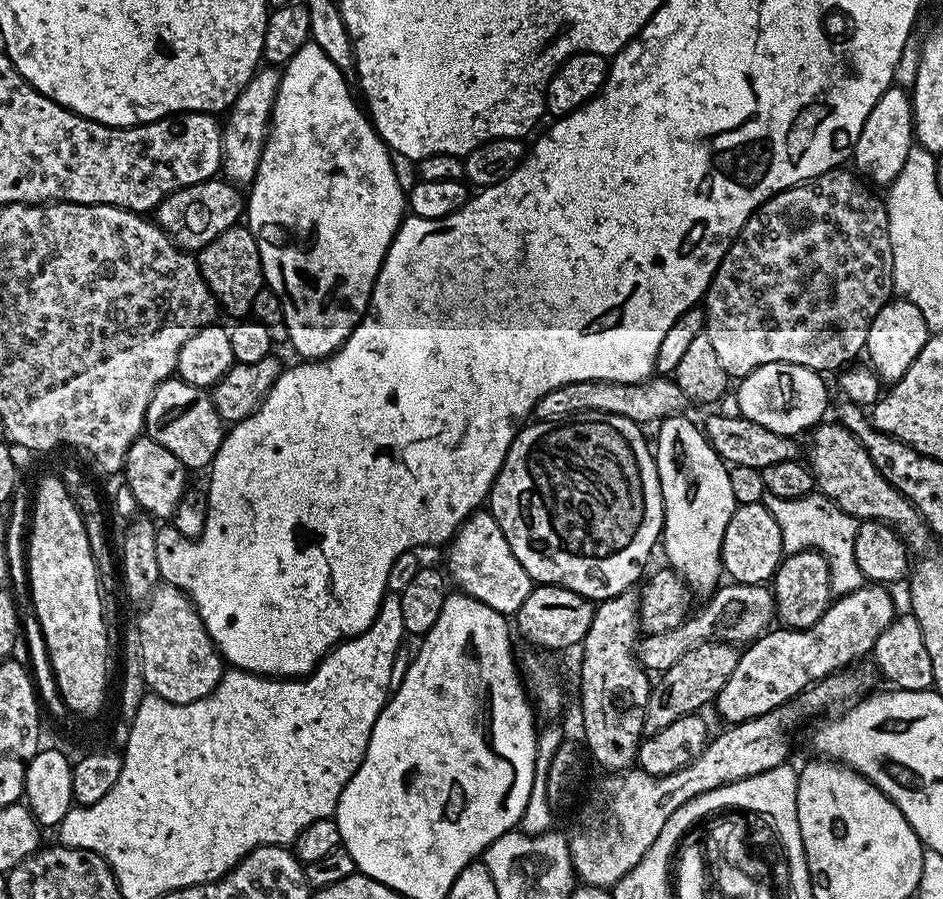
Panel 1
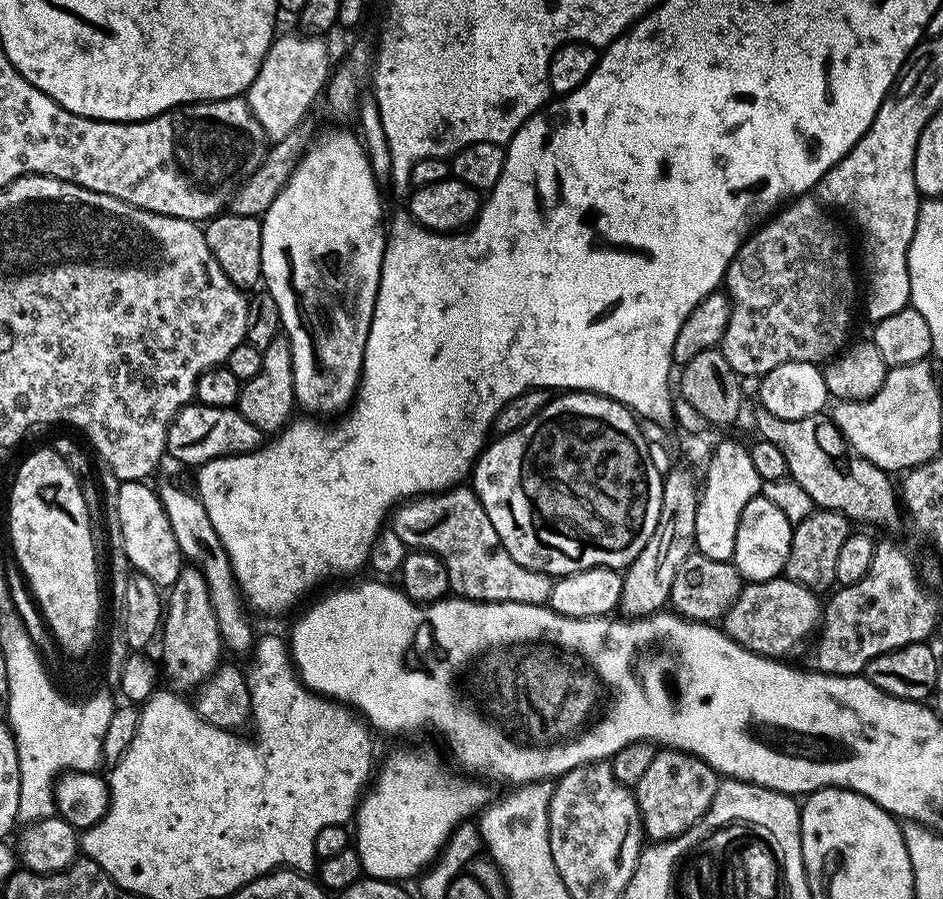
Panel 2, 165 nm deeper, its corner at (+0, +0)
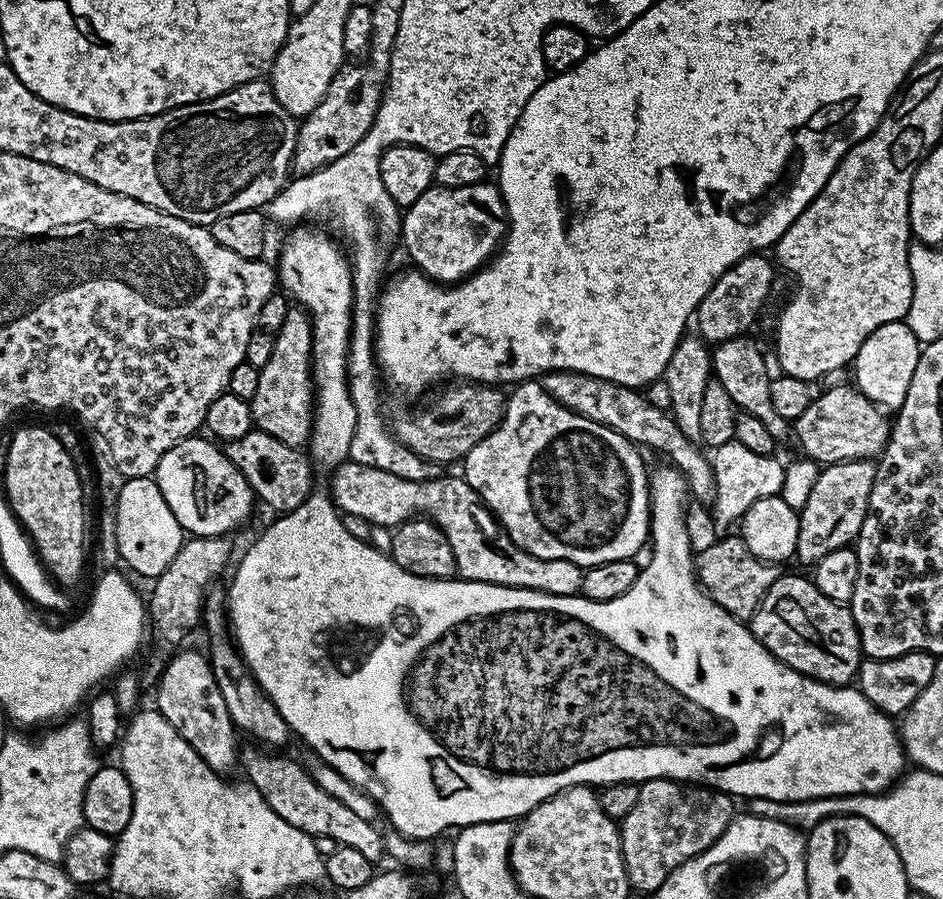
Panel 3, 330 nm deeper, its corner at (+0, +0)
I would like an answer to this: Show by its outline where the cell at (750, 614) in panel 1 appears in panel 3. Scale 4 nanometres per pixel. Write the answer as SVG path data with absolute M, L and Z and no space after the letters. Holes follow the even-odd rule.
M781 574L766 590L766 598L750 621L752 633L785 668L821 680L824 684L848 686L857 679L862 653L860 631L852 617L851 607L834 602L818 590L815 579Z

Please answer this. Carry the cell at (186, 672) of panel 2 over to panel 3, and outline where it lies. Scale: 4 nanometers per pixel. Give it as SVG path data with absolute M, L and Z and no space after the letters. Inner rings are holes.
M177 651L165 663L164 670L154 688L156 691L155 711L160 712L162 718L166 718L166 722L170 722L170 726L174 726L174 730L178 730L178 734L182 734L182 738L186 738L186 742L190 742L190 746L196 751L198 758L202 758L202 762L206 762L206 766L210 766L218 774L228 774L228 771L234 766L237 767L238 764L238 743L236 744L238 733L232 725L230 710L226 710L222 690L218 690L218 682L214 678L212 665L207 655L203 651L184 651Z

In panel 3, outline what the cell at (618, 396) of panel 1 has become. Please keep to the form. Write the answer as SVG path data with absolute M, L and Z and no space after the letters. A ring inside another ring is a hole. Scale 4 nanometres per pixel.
M475 382L445 383L427 397L424 408L404 412L397 418L394 435L423 460L451 466L455 460L463 461L500 424L506 403L505 393L500 392L499 387Z

